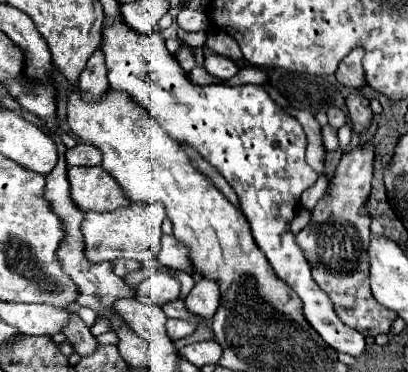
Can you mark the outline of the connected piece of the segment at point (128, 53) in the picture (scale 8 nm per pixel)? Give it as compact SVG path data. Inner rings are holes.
M117 16L107 18L101 34L109 88L127 92L131 100L137 100L137 104L147 110L147 114L157 120L157 124L161 124L173 140L195 148L219 170L235 194L239 194L239 206L247 214L253 238L265 252L275 274L303 300L307 322L337 352L361 356L365 350L363 334L337 318L331 298L315 284L311 268L289 230L301 194L317 180L317 174L305 162L307 138L301 124L279 108L263 86L193 84L175 56L165 48L165 40L159 30L139 34L129 28L121 16Z

